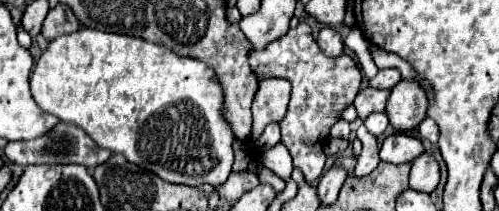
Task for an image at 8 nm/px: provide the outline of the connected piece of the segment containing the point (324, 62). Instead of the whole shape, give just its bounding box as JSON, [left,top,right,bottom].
[249,23,361,183]

